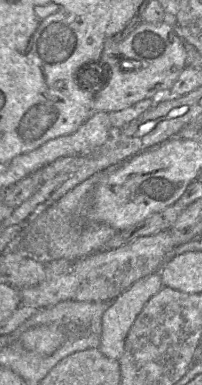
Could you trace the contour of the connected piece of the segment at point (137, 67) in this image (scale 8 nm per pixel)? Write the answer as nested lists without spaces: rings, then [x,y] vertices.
[[[164,21],[142,22],[120,42],[108,41],[99,60],[103,85],[95,91],[94,112],[120,111],[147,98],[166,96],[186,67],[186,59],[185,42]]]

